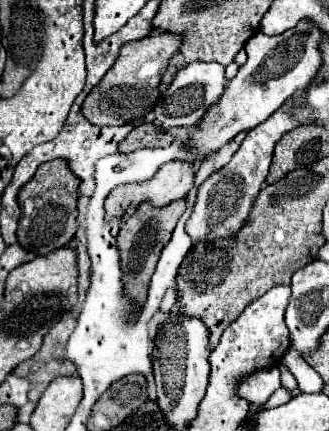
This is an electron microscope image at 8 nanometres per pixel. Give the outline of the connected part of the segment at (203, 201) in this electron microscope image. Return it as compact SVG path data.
M298 91L288 103L284 103L268 121L260 123L258 127L250 129L246 139L242 141L240 149L234 153L232 161L212 173L202 187L198 189L198 199L196 199L196 207L192 211L192 217L186 223L186 233L190 235L192 243L210 243L214 239L232 239L236 235L236 231L242 227L242 223L246 223L250 211L252 211L252 203L258 197L258 191L262 189L262 183L268 175L268 167L272 161L272 151L274 151L274 143L290 129L298 127L300 123L294 121L290 117L290 109L298 103L304 101L304 91Z

